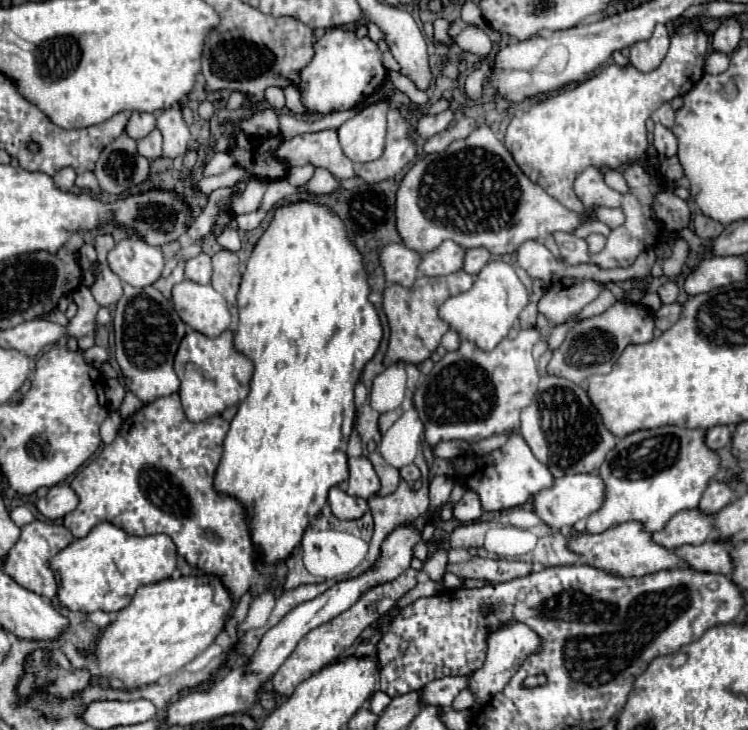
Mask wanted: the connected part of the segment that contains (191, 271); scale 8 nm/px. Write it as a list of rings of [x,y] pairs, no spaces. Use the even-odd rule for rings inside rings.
[[[200,253],[196,257],[192,257],[190,261],[186,261],[186,279],[194,281],[194,283],[210,283],[210,275],[212,275],[212,263],[210,257],[206,253]]]

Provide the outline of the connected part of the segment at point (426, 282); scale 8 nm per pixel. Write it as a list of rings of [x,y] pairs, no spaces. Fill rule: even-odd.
[[[458,271],[458,273],[450,273],[444,277],[426,277],[426,275],[418,275],[418,279],[414,281],[414,285],[410,289],[402,287],[402,285],[388,285],[384,289],[384,313],[388,317],[390,323],[390,345],[384,357],[384,365],[392,365],[392,363],[422,363],[424,359],[430,357],[432,351],[436,351],[436,347],[440,345],[442,335],[450,329],[440,317],[438,317],[438,307],[462,293],[468,291],[472,287],[472,277],[466,271]]]

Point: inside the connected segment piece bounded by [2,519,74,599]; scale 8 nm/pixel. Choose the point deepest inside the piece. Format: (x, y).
(27, 562)

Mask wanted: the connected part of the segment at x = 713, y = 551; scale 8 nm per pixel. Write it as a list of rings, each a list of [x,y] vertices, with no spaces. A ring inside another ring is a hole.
[[[712,539],[696,547],[682,545],[674,549],[674,553],[678,553],[682,561],[686,561],[686,567],[698,569],[702,573],[726,573],[726,575],[730,575],[732,571],[730,551],[732,551],[732,545],[722,541],[712,541]]]

